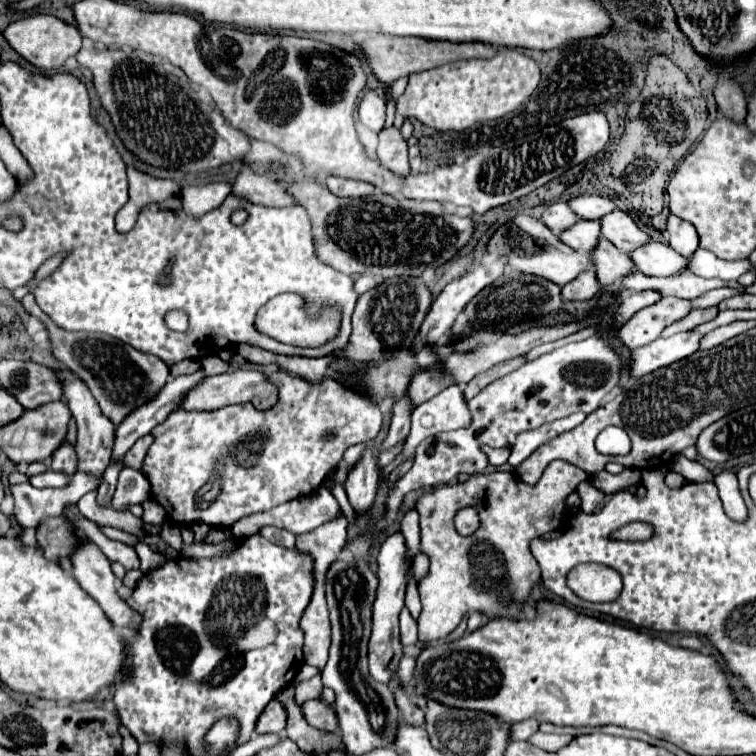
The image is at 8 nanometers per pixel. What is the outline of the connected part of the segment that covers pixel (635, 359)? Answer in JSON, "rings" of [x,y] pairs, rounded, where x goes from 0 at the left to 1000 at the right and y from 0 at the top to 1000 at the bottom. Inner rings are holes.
{"rings":[[[909,437],[888,447],[869,447],[853,460],[843,460],[832,468],[832,495],[835,500],[853,497],[869,487],[885,484],[896,476],[914,471],[925,460],[925,442]]]}

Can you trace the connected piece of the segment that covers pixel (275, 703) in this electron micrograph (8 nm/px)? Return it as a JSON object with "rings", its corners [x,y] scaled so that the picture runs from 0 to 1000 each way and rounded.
{"rings":[[[358,926],[351,939],[345,942],[340,958],[337,958],[337,968],[340,971],[358,971],[358,968],[374,968],[377,963],[377,952],[380,952],[380,944],[377,944],[377,937],[369,926]]]}

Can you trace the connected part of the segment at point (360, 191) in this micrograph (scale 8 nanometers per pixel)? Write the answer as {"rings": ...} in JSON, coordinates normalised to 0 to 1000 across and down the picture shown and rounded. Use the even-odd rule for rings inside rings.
{"rings":[[[440,233],[433,235],[433,246],[443,259],[459,259],[459,262],[480,262],[493,257],[493,246],[485,241],[472,241],[472,238],[446,238]]]}

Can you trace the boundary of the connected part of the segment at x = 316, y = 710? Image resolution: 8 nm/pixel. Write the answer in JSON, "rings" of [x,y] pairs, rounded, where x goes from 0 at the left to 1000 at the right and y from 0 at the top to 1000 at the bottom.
{"rings":[[[406,926],[398,934],[403,952],[422,966],[435,966],[435,968],[446,968],[446,947],[440,942],[440,937],[435,931],[430,931],[427,926]]]}

